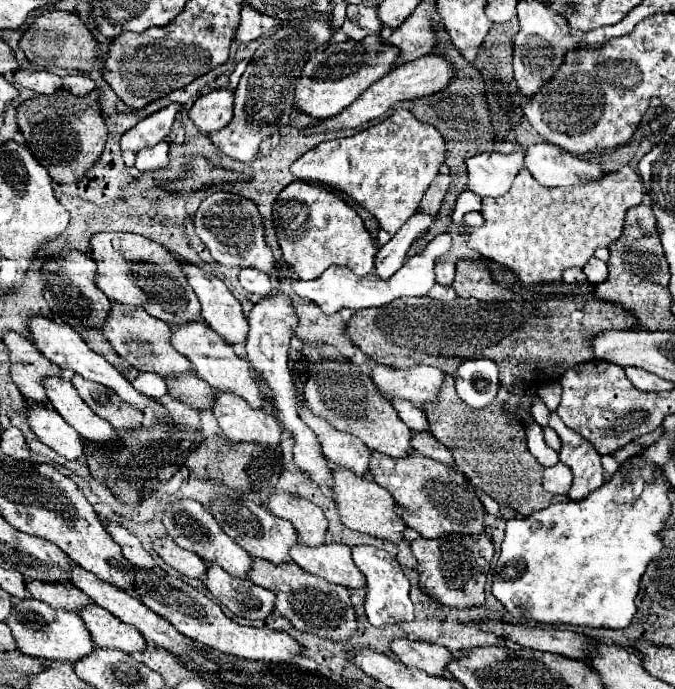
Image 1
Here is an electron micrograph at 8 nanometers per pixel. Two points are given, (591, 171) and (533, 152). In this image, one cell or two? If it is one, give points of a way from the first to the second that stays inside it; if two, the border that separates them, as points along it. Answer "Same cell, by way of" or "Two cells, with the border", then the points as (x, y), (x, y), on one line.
Same cell, by way of (546, 165)

